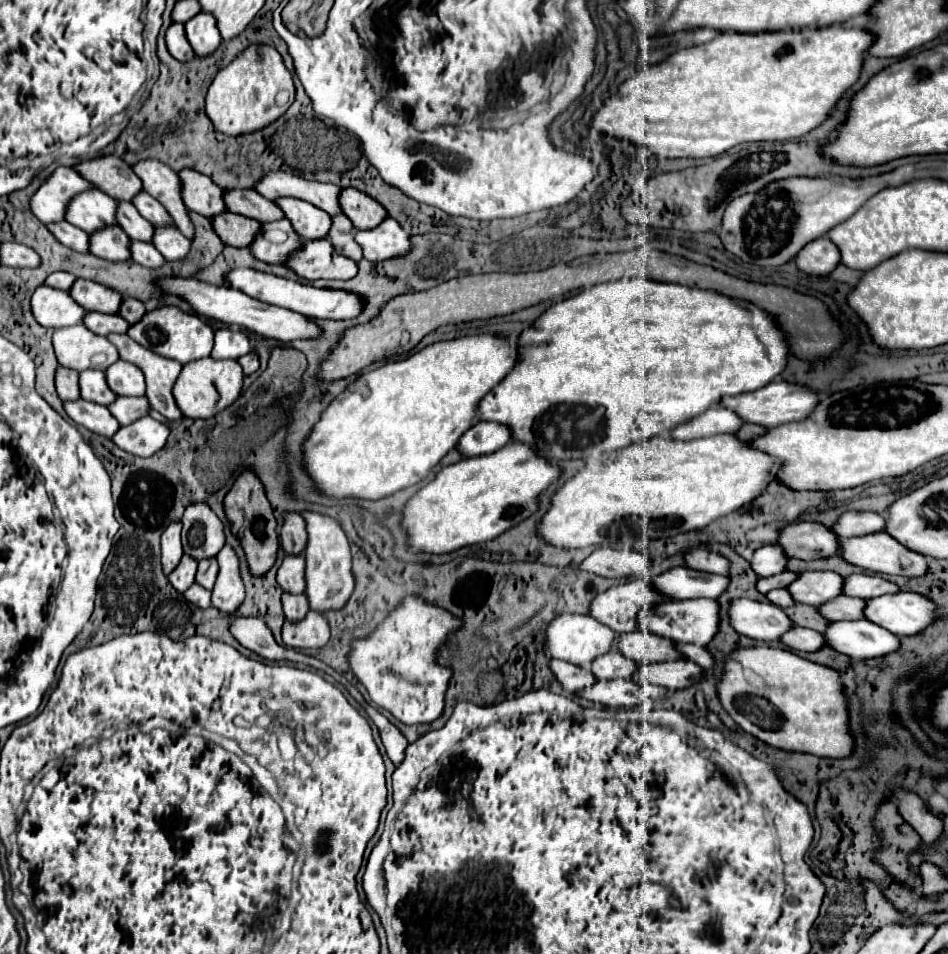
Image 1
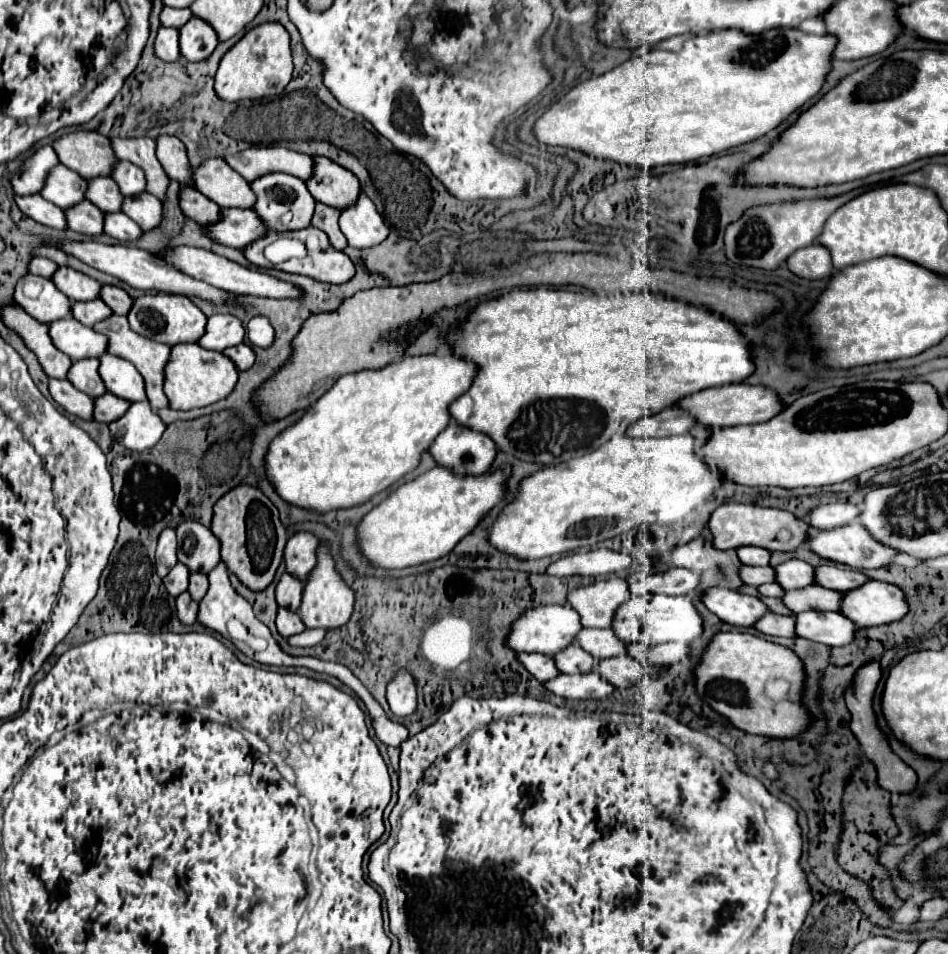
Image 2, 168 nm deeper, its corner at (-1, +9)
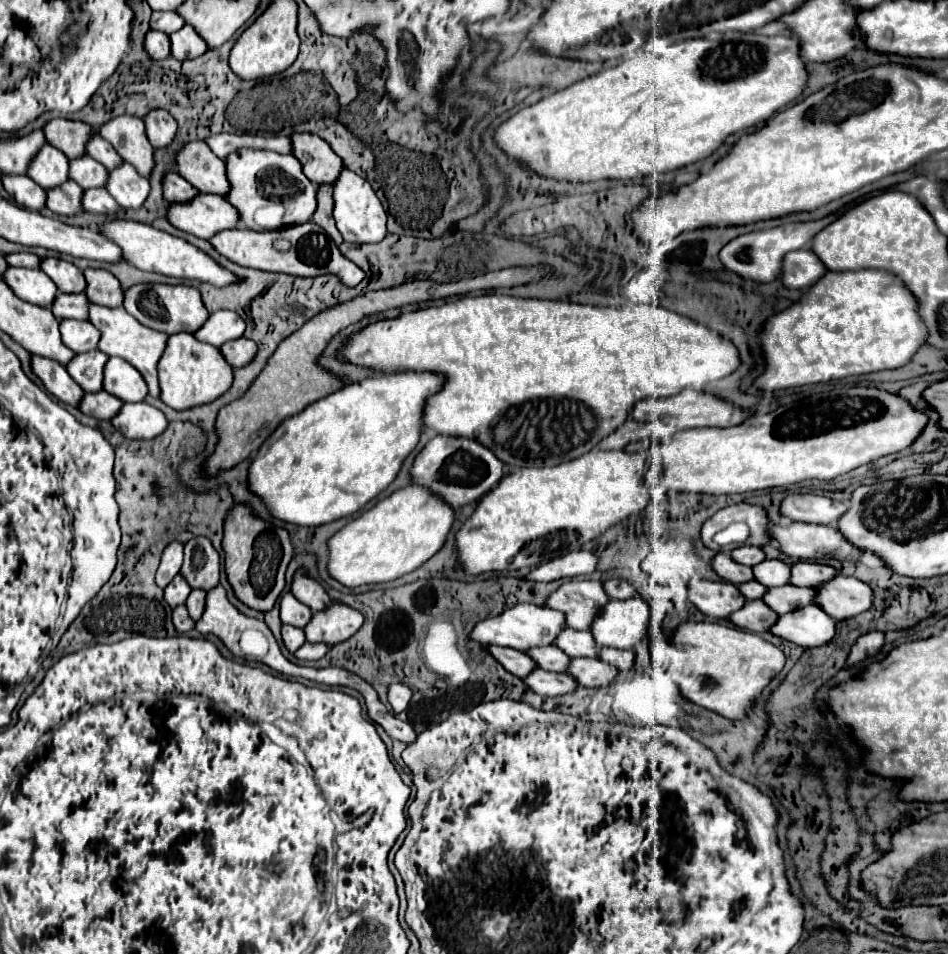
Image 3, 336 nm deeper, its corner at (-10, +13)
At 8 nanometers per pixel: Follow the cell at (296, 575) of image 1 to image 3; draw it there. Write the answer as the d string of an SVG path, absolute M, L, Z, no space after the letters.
M287 591L281 599L281 621L287 625L295 625L295 627L305 627L311 619L313 611L305 605L301 605L297 601L297 597L293 597L291 591Z

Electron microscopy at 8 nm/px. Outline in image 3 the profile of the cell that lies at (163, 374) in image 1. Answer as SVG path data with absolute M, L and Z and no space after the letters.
M91 305L91 309L89 309L89 321L101 331L99 351L107 353L109 357L121 357L121 359L129 361L133 367L137 367L139 373L143 375L147 387L149 387L149 395L155 397L155 399L159 399L157 361L161 359L161 353L165 351L165 341L169 339L169 335L161 333L161 331L153 331L149 327L143 327L123 307L109 309L109 307L101 307L101 305Z

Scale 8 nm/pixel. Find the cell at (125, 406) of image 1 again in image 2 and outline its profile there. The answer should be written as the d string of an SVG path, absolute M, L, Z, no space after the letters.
M104 393L94 399L94 415L92 417L94 417L94 421L110 423L110 421L116 421L120 415L124 415L128 405L130 405L128 401L118 399L112 393Z

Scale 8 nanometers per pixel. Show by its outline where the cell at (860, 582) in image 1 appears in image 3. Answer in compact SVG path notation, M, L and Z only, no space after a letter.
M799 561L791 567L791 583L799 587L819 587L825 581L831 581L835 575L837 569L815 561Z

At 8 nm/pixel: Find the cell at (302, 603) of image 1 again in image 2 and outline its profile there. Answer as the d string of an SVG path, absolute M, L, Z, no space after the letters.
M280 609L278 617L276 617L276 629L284 639L288 639L288 637L292 637L296 633L302 633L304 623L300 623L298 613L292 613L290 609Z

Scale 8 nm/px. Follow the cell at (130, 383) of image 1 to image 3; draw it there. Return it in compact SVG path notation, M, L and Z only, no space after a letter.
M111 357L107 361L103 389L121 401L143 401L147 397L147 385L141 373L127 361L121 361L121 357Z

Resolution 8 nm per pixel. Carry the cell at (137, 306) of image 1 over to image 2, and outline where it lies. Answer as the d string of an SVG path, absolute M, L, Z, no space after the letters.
M102 285L100 289L100 299L112 309L112 313L116 315L126 315L128 309L132 307L132 299L130 295L120 289L120 287L112 287L112 285Z

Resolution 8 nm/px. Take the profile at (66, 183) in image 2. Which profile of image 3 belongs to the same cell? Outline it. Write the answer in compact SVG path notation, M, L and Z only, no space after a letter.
M45 145L29 165L27 175L43 189L55 189L69 181L69 159L53 145Z

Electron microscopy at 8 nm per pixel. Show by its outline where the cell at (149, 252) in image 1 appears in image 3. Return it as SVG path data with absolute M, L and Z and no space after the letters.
M87 189L83 195L83 207L89 213L99 213L99 215L117 215L121 207L113 197L109 197L107 189Z

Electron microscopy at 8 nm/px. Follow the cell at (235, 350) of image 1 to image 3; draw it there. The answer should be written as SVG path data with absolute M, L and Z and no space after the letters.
M215 311L193 335L203 343L221 347L225 341L239 339L245 333L245 327L245 319L239 317L235 311Z

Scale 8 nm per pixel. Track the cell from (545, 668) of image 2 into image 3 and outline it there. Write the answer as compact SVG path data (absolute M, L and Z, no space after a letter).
M491 645L489 647L489 653L513 675L525 679L533 669L537 669L537 663L525 655L523 651L517 651L517 649L509 649L509 647L497 647L497 645Z

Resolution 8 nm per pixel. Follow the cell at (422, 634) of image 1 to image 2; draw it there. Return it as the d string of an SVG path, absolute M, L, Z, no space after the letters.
M400 671L394 681L388 685L386 699L390 705L390 711L398 717L412 715L416 711L416 685L414 679L406 673Z

